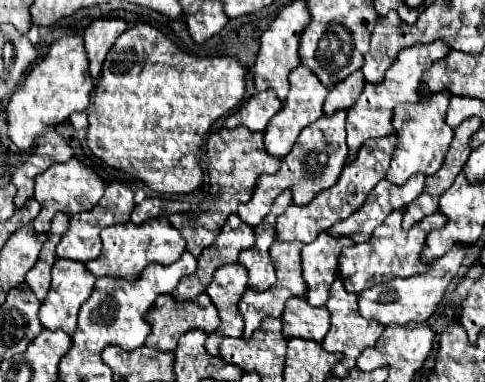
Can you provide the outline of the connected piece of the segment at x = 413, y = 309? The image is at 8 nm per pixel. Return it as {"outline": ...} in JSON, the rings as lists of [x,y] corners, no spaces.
{"outline":[[[451,249],[443,257],[435,259],[427,267],[425,273],[417,273],[417,275],[407,277],[407,279],[393,279],[393,281],[387,281],[383,285],[373,285],[373,287],[363,289],[357,295],[361,317],[373,319],[381,325],[389,325],[389,323],[409,325],[411,321],[415,321],[415,323],[427,321],[435,313],[437,305],[441,303],[441,299],[445,295],[445,289],[451,283],[451,279],[455,277],[465,253],[467,253],[467,249]]]}

